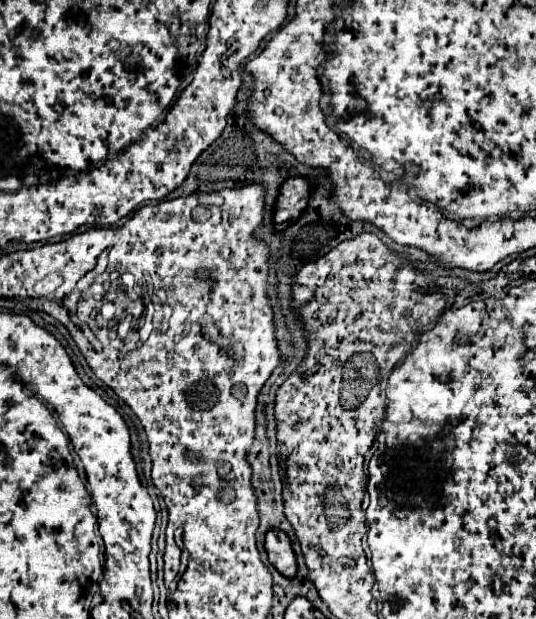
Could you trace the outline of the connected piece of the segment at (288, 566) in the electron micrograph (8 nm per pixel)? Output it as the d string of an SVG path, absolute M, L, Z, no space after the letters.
M277 528L267 530L267 534L265 534L265 550L267 550L267 556L269 556L271 564L277 570L281 570L281 574L285 574L287 578L295 576L295 572L297 572L295 554L293 554L291 542L289 542L289 538L287 538L287 534L283 530L277 530Z

